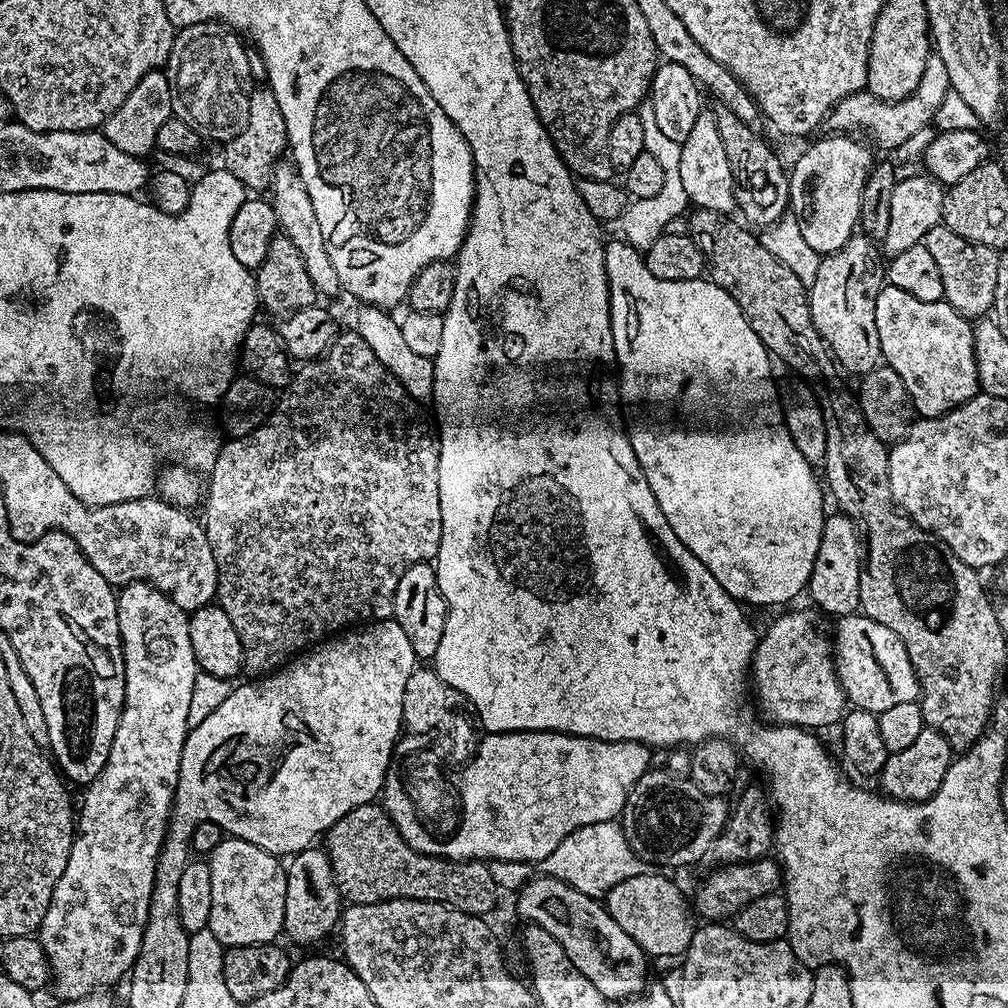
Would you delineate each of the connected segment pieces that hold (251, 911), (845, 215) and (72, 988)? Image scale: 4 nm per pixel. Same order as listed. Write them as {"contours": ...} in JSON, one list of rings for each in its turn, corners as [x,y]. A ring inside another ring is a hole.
{"contours":[[[[235,836],[225,837],[223,842],[209,853],[211,908],[208,928],[224,946],[238,944],[273,943],[283,933],[286,910],[286,878],[288,873],[281,857],[271,856],[245,839]]],[[[828,134],[825,140],[814,141],[790,168],[790,212],[796,217],[802,238],[816,252],[837,252],[857,231],[862,186],[874,163],[871,151],[855,135]]],[[[144,582],[127,585],[117,595],[118,606],[118,630],[120,640],[124,644],[124,709],[118,722],[118,730],[114,734],[114,742],[110,746],[110,754],[106,766],[98,774],[98,778],[87,785],[84,796],[84,805],[78,808],[78,823],[76,834],[72,837],[72,849],[70,858],[66,862],[66,870],[62,870],[62,878],[58,878],[58,886],[54,886],[54,894],[50,898],[50,906],[42,918],[38,929],[38,939],[44,947],[46,958],[51,968],[51,979],[56,984],[56,992],[61,1001],[77,1000],[86,994],[112,986],[120,975],[127,973],[136,963],[136,956],[140,953],[144,927],[148,925],[148,907],[152,901],[152,889],[156,887],[156,859],[160,857],[160,847],[164,841],[164,834],[168,831],[168,818],[172,815],[172,799],[176,793],[178,782],[178,770],[182,758],[182,746],[186,742],[190,731],[188,719],[190,718],[190,706],[194,694],[194,678],[197,674],[196,659],[194,658],[194,646],[190,646],[190,626],[188,625],[189,613],[183,612],[166,594],[156,591],[155,588]]]]}

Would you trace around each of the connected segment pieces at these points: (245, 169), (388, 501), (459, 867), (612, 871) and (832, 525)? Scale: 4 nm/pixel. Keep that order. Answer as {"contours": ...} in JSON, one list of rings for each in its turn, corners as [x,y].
{"contours":[[[[260,86],[250,95],[250,115],[242,134],[238,134],[233,140],[223,145],[223,167],[227,168],[234,178],[244,183],[245,189],[269,187],[272,173],[288,148],[288,135],[286,134],[286,122],[282,118],[282,110],[278,110],[278,98],[274,98],[272,89]]],[[[348,330],[348,332],[341,331],[337,335],[336,343],[323,356],[301,363],[297,368],[300,369],[295,369],[292,381],[290,381],[287,388],[283,389],[282,395],[277,399],[276,407],[266,417],[263,424],[260,424],[250,434],[234,436],[227,442],[221,443],[220,452],[216,455],[212,471],[207,477],[206,495],[202,500],[202,509],[204,508],[204,516],[202,515],[204,533],[210,542],[210,550],[214,554],[214,562],[216,563],[216,600],[220,608],[226,610],[226,618],[230,618],[230,622],[234,622],[234,630],[238,630],[238,642],[242,642],[243,671],[245,673],[249,672],[249,677],[252,678],[263,678],[275,673],[297,654],[305,651],[309,646],[331,637],[333,634],[339,634],[351,629],[353,626],[363,626],[369,622],[393,619],[394,594],[398,590],[398,582],[402,582],[402,574],[406,574],[406,570],[410,570],[410,566],[414,566],[415,564],[435,561],[440,549],[440,543],[442,542],[442,506],[438,498],[440,442],[433,421],[431,424],[424,417],[423,410],[420,409],[423,407],[414,398],[410,398],[406,394],[406,390],[398,382],[398,378],[394,378],[394,374],[390,374],[390,370],[386,370],[386,366],[382,366],[382,362],[378,362],[378,358],[374,358],[374,350],[370,350],[370,346],[366,346],[366,342],[362,342],[362,338],[355,330]]],[[[379,803],[363,804],[329,828],[326,851],[332,863],[332,877],[348,904],[373,904],[379,900],[437,900],[473,916],[487,917],[496,904],[496,880],[483,860],[463,863],[443,856],[416,852],[398,834],[396,824]]],[[[607,820],[574,830],[574,834],[566,837],[558,850],[548,856],[547,871],[558,879],[565,880],[582,894],[603,897],[616,883],[624,882],[634,873],[628,836],[618,825],[616,820]]],[[[836,510],[832,513],[825,515],[824,517],[824,525],[822,526],[822,538],[818,542],[818,554],[814,558],[814,570],[810,574],[810,578],[808,579],[808,586],[806,589],[807,595],[812,595],[812,600],[817,604],[818,607],[821,608],[824,612],[829,612],[832,615],[832,618],[839,618],[842,616],[851,616],[853,613],[859,609],[860,606],[860,569],[862,567],[862,537],[859,532],[857,532],[856,527],[854,526],[854,522],[848,516],[844,515],[843,512]]]]}

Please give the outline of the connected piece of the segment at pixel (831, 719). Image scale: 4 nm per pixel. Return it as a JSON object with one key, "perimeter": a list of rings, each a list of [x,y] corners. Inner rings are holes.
{"perimeter":[[[788,612],[780,616],[765,632],[756,645],[756,653],[752,655],[750,669],[750,684],[754,689],[754,696],[760,699],[759,711],[769,716],[773,725],[795,724],[797,728],[805,730],[820,730],[839,725],[846,711],[846,697],[840,677],[836,675],[834,663],[834,648],[822,633],[816,629],[816,624],[804,612]]]}

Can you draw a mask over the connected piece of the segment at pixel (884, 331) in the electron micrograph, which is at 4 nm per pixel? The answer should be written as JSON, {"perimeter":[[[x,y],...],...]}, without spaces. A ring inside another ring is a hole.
{"perimeter":[[[885,283],[874,306],[874,322],[878,326],[878,342],[883,363],[889,364],[894,374],[902,378],[912,399],[913,409],[921,417],[943,416],[966,403],[971,396],[977,395],[980,383],[974,358],[973,325],[968,317],[950,307],[947,300],[922,302],[922,298],[914,298],[914,294],[906,294],[906,290],[898,290],[898,286]]]}

